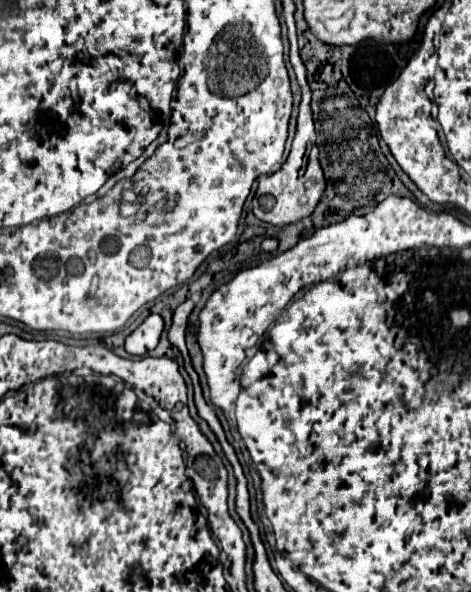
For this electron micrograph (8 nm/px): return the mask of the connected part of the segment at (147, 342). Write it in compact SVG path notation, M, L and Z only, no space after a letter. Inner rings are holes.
M150 314L128 338L126 338L126 352L132 356L146 356L154 350L160 342L164 332L164 320L160 314Z

